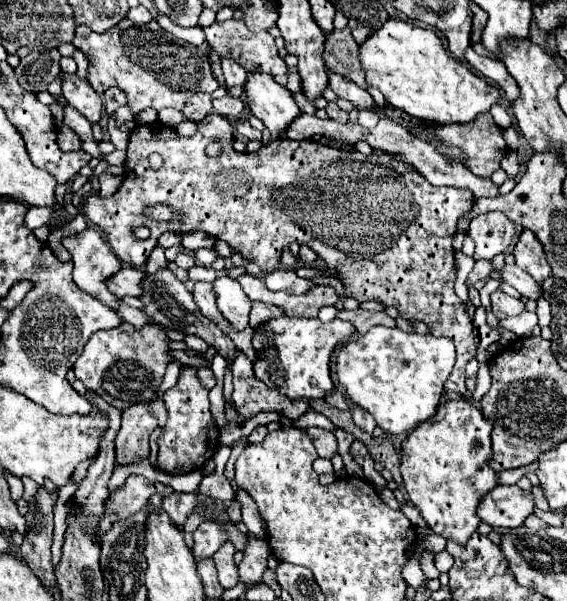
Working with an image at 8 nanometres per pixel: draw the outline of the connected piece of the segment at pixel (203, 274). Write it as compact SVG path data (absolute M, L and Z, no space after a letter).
M195 265L193 269L189 269L189 279L191 281L215 281L223 275L227 275L229 269L221 269L221 271L215 271L215 269L207 269L207 267L201 267L201 265Z

